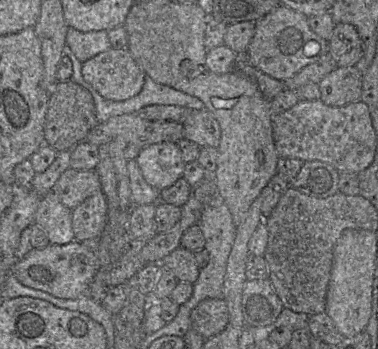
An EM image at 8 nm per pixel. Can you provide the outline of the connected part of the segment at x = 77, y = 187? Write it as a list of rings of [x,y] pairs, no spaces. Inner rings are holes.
[[[67,167],[56,178],[54,190],[68,207],[94,191],[101,191],[102,177],[95,167]]]

